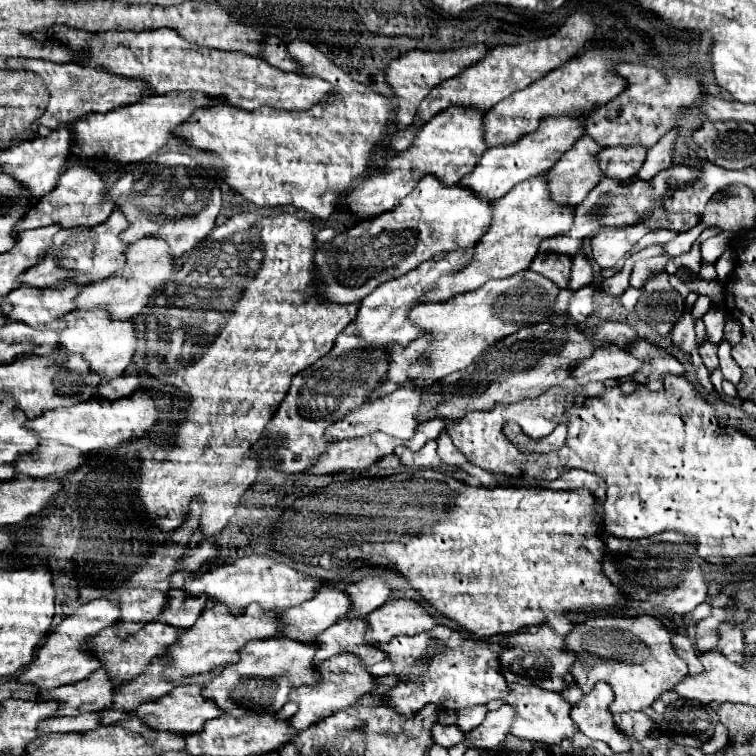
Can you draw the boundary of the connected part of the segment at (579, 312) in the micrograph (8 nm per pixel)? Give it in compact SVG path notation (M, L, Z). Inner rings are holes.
M586 285L586 287L574 291L564 315L574 323L584 323L586 317L594 309L594 293L596 293L596 285Z

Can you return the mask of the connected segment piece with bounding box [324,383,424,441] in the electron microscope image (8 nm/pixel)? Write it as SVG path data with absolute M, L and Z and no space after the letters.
M412 383L398 387L396 391L384 395L382 399L370 403L370 405L362 405L356 411L350 411L344 419L332 423L326 431L324 431L324 439L326 441L342 441L342 439L362 439L374 431L382 431L388 433L392 437L400 437L400 439L410 439L416 431L416 413L420 409L420 397L424 393L424 387L416 387Z

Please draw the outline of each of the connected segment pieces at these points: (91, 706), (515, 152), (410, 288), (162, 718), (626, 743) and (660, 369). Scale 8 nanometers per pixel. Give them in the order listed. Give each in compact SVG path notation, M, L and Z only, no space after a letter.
M98 669L78 683L48 691L46 699L56 699L60 703L60 717L76 717L86 711L102 711L108 707L112 703L114 685L116 683L104 675L104 669Z
M548 119L548 123L540 127L540 131L534 131L532 135L524 135L520 143L512 143L512 147L492 147L484 151L476 167L468 175L464 175L458 185L470 189L480 199L494 203L518 183L550 171L554 163L564 155L564 151L568 151L568 147L572 147L584 135L584 125L586 119Z
M434 259L425 261L416 269L378 285L368 297L364 297L358 303L358 315L354 319L354 335L362 337L366 341L366 345L378 345L378 347L386 347L392 343L406 347L410 341L420 337L420 331L416 331L416 327L408 327L408 323L404 323L404 317L406 317L406 311L410 311L412 305L416 305L416 299L420 295L424 295L424 291L430 289L430 287L426 287L420 291L420 287L423 286L420 284L420 277L424 277L436 263L437 260Z
M176 685L168 695L160 697L156 701L142 703L134 711L130 711L128 715L130 717L138 717L152 731L168 731L168 733L176 733L176 735L200 733L208 719L214 719L214 717L218 717L222 713L222 709L218 709L212 701L202 699L200 691L202 691L202 685Z
M598 683L580 703L572 705L570 717L586 737L604 741L614 753L624 753L630 751L630 739L628 735L620 735L620 731L616 731L612 713L608 709L612 699L612 689L606 683Z
M642 339L632 341L625 346L625 350L634 353L644 363L650 361L642 370L634 373L631 378L636 382L646 384L651 391L660 391L664 388L663 380L667 374L682 376L685 373L684 366L675 357L662 353L660 349L652 347L650 343L646 343Z

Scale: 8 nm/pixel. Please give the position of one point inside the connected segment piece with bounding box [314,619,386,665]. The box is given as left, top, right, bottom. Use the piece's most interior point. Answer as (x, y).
(344, 636)

